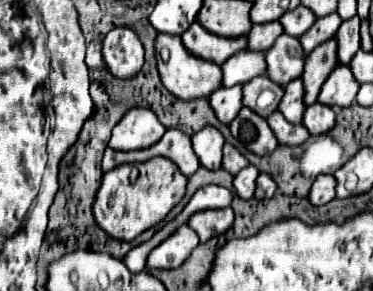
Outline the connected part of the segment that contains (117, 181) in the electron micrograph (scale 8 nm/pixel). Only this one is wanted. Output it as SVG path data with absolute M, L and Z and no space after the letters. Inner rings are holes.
M150 159L140 165L120 165L102 177L102 185L98 189L94 201L94 217L98 227L116 241L132 241L146 229L160 223L174 205L178 205L186 191L186 181L180 171L176 171L174 163L168 159ZM132 169L138 169L136 183L130 183Z

